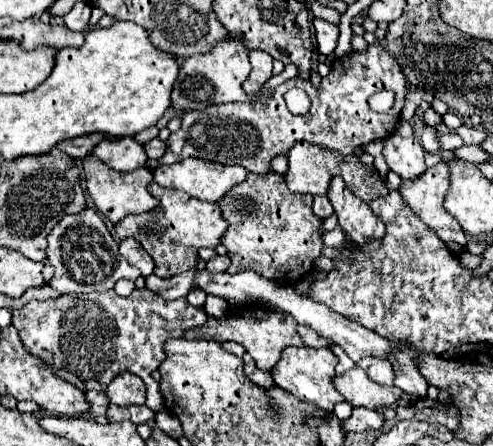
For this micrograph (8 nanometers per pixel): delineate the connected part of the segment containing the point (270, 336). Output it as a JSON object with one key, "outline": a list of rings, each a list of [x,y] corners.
{"outline":[[[230,307],[230,311],[222,317],[208,317],[206,325],[200,329],[190,329],[188,333],[184,333],[184,339],[206,339],[206,341],[236,341],[240,345],[246,347],[246,351],[252,355],[252,359],[256,361],[258,369],[262,371],[270,371],[278,359],[284,347],[288,345],[304,345],[300,335],[296,333],[296,321],[292,315],[286,313],[276,313],[276,311],[266,311],[260,307]]]}

